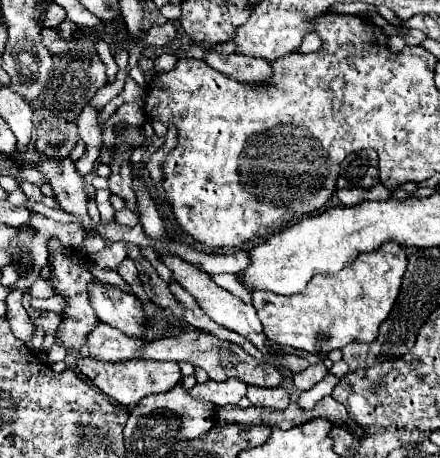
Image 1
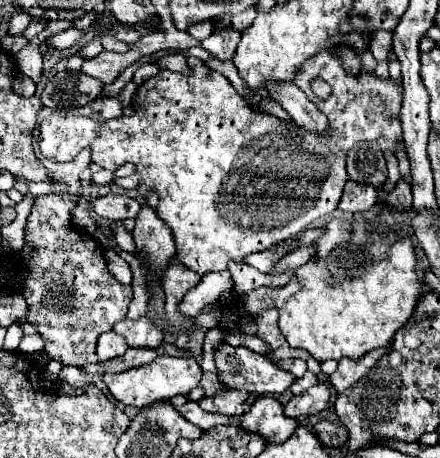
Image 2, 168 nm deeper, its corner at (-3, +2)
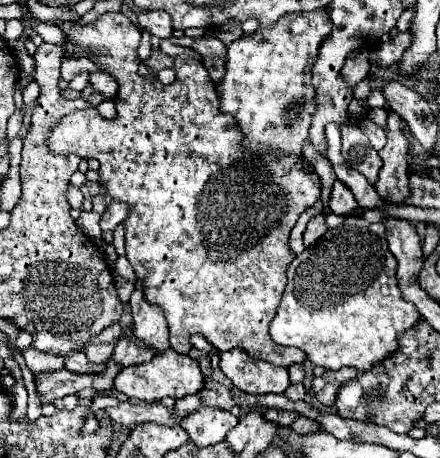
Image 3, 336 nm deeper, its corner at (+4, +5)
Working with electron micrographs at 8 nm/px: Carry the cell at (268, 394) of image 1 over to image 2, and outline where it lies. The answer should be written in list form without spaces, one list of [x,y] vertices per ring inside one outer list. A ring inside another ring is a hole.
[[[257,396],[251,410],[243,416],[241,428],[249,434],[259,434],[265,442],[285,442],[295,428],[297,420],[291,420],[283,414],[283,406],[273,396]]]

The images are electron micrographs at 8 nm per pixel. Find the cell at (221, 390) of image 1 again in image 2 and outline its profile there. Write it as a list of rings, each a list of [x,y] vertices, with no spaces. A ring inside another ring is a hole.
[[[243,388],[239,390],[225,390],[225,392],[219,392],[211,398],[201,398],[199,400],[199,406],[207,412],[217,412],[217,414],[223,414],[223,416],[241,416],[243,414],[243,402],[247,400],[247,392]]]

